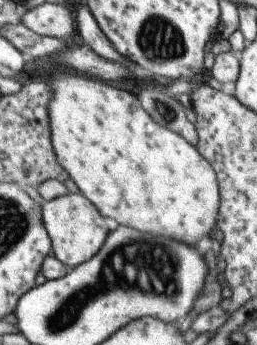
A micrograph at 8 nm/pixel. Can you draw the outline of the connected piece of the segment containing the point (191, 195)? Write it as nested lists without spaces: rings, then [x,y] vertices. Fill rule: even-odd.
[[[59,69],[50,73],[48,86],[51,97],[46,108],[54,157],[80,193],[103,217],[137,227],[137,231],[165,233],[185,245],[195,245],[203,235],[212,233],[216,228],[220,195],[214,169],[196,148],[180,135],[151,121],[136,95],[101,83],[99,79]]]

